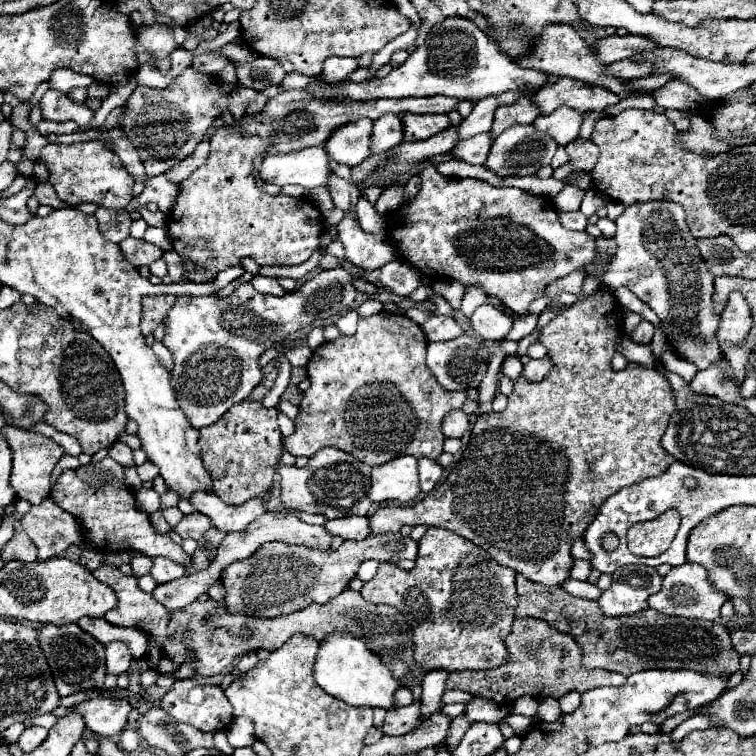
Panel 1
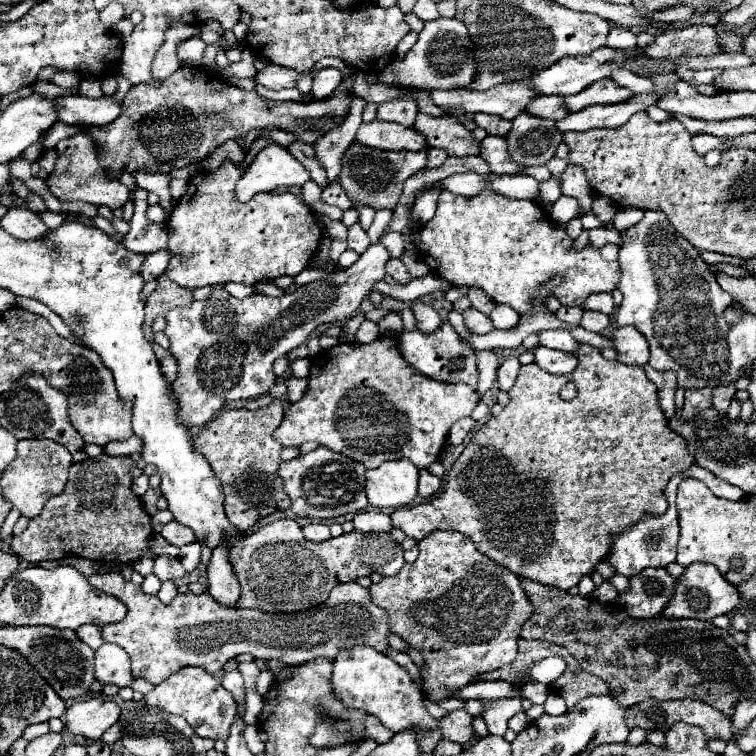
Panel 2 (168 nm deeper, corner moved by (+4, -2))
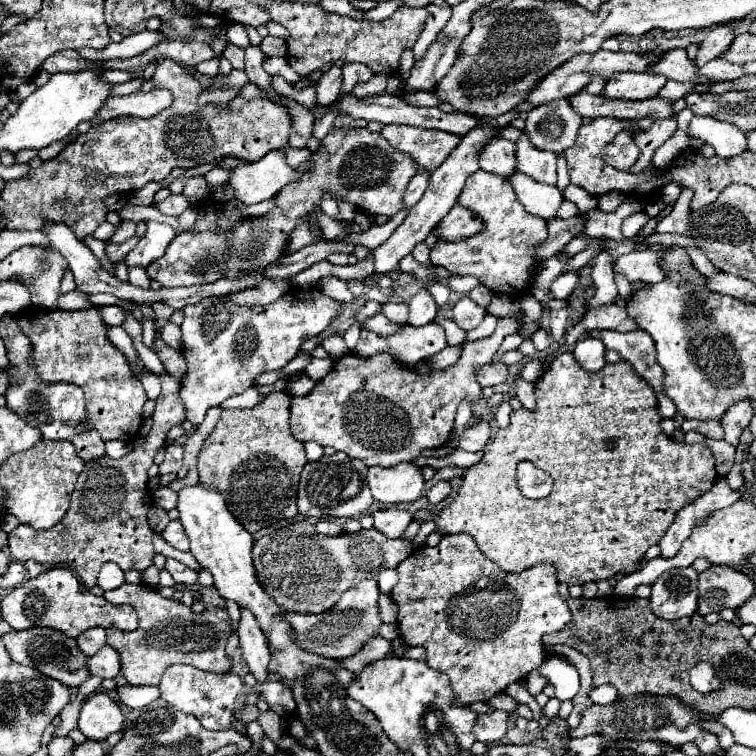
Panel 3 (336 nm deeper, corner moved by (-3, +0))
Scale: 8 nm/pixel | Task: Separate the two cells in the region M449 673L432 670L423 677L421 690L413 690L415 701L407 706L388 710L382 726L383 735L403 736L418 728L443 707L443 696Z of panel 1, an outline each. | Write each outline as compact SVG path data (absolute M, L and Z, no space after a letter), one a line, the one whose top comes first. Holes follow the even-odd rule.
M432 670L432 673L426 673L423 677L419 725L433 717L433 714L443 707L443 696L446 691L448 677L449 673L442 670Z
M413 690L415 701L407 706L388 710L382 726L383 735L403 736L418 728L421 709L421 690Z

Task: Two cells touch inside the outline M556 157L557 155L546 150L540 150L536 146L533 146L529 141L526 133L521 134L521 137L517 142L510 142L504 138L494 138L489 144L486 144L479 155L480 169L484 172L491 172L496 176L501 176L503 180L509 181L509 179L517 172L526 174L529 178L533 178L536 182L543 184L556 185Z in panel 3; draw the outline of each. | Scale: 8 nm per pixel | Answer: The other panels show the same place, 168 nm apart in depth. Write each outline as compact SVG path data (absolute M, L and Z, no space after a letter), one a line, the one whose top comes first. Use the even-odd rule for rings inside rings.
M526 133L521 134L516 144L517 172L526 174L536 182L556 185L557 155L533 146Z
M500 137L492 139L480 150L480 169L509 181L513 174L517 173L516 150L516 144L513 141Z

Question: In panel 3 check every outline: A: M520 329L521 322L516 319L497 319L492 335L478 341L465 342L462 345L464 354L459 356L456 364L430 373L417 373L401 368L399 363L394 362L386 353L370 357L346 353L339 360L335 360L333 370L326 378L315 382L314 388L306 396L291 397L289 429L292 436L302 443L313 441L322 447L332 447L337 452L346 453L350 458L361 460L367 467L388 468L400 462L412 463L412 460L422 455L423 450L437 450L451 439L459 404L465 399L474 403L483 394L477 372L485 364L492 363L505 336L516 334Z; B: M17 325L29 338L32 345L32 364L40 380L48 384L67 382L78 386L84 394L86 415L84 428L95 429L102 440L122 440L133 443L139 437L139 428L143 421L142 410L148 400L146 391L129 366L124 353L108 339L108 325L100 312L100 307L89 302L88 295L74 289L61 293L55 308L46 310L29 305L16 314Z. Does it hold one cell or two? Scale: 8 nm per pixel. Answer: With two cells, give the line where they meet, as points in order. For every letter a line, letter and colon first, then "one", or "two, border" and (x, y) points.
A: one
B: two, border (92, 307), (78, 310), (53, 309)

